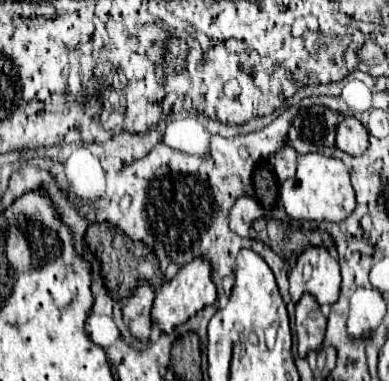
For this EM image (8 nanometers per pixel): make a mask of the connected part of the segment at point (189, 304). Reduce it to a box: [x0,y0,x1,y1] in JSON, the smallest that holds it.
[151,257,217,333]

